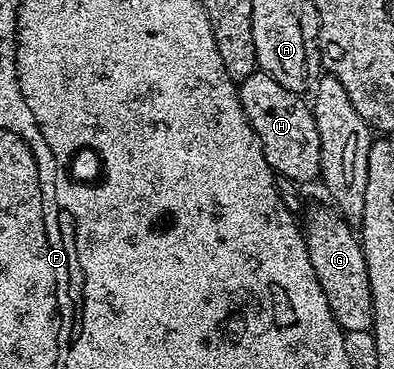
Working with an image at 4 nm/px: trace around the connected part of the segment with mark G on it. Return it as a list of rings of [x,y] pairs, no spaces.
[[[312,207],[303,212],[302,230],[306,249],[310,253],[310,265],[314,265],[314,273],[322,285],[322,293],[326,293],[326,301],[330,305],[330,313],[338,321],[344,332],[371,332],[374,305],[370,293],[370,273],[366,269],[364,244],[358,238],[353,224],[340,216],[339,211],[328,207]]]

